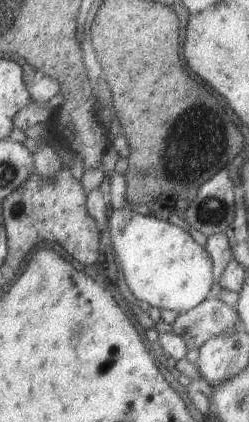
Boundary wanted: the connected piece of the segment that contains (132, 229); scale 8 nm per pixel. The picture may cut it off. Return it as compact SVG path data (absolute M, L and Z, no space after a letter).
M114 209L108 216L108 234L110 244L115 252L116 263L121 266L121 272L129 291L136 299L147 302L151 307L174 310L177 314L186 312L208 298L216 288L213 282L213 262L206 249L190 237L188 231L157 220L156 217L139 215L129 209Z

